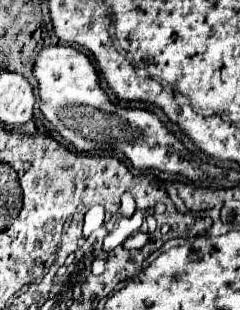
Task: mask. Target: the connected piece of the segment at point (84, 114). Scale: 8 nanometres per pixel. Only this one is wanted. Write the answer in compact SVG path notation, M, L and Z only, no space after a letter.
M48 46L34 58L34 76L40 90L40 110L48 122L78 152L122 152L138 170L160 170L168 174L224 174L222 168L200 160L182 158L184 146L160 122L160 118L142 108L114 106L100 88L98 74L90 58L72 46Z

